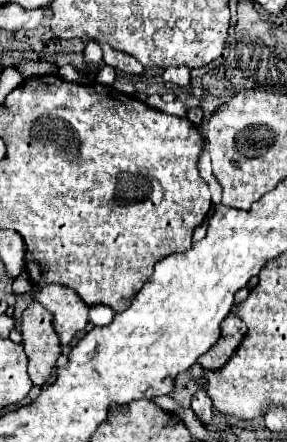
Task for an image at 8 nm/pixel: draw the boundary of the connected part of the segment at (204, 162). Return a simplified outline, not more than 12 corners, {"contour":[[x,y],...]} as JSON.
{"contour":[[207,150],[199,158],[199,172],[211,188],[213,204],[221,202],[221,186],[211,170]]}

